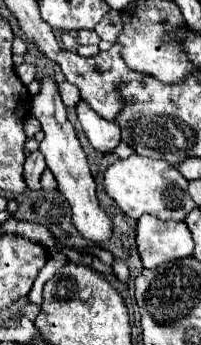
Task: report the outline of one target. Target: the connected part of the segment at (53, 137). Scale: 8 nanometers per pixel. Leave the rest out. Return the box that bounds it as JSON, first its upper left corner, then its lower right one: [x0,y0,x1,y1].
[32,78,112,248]

